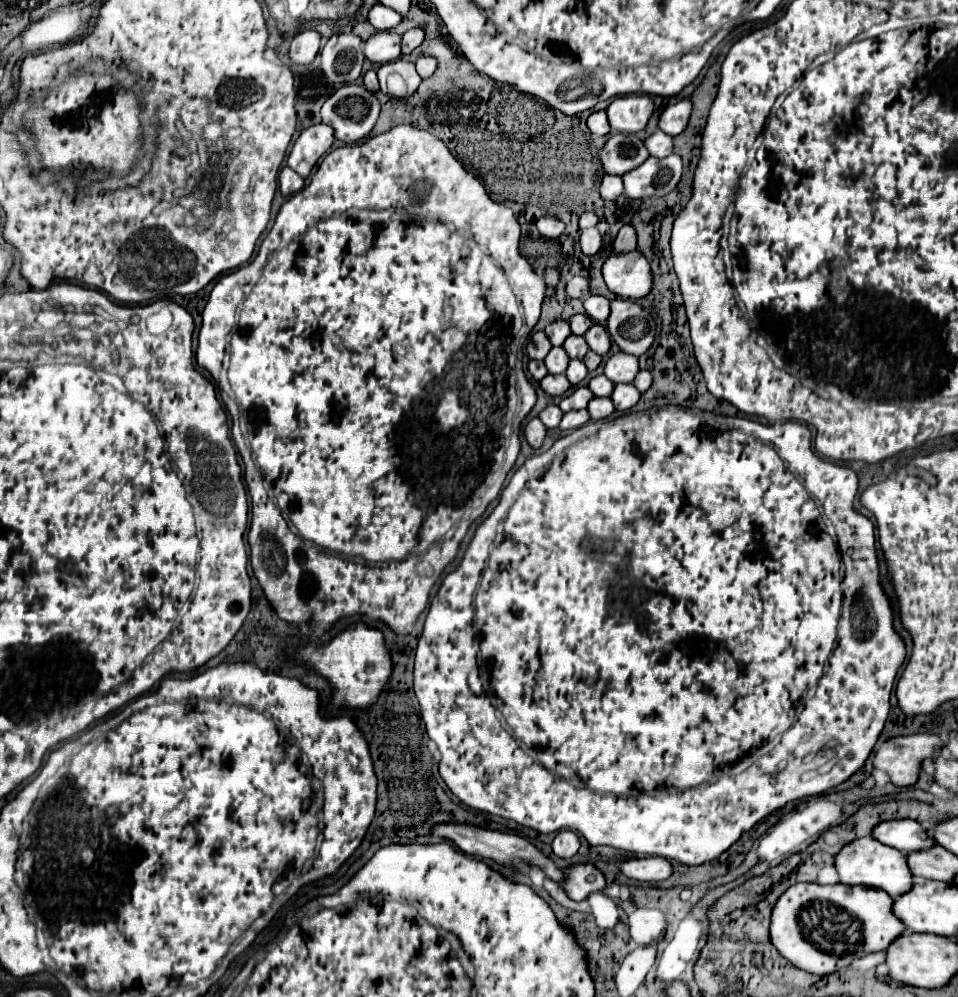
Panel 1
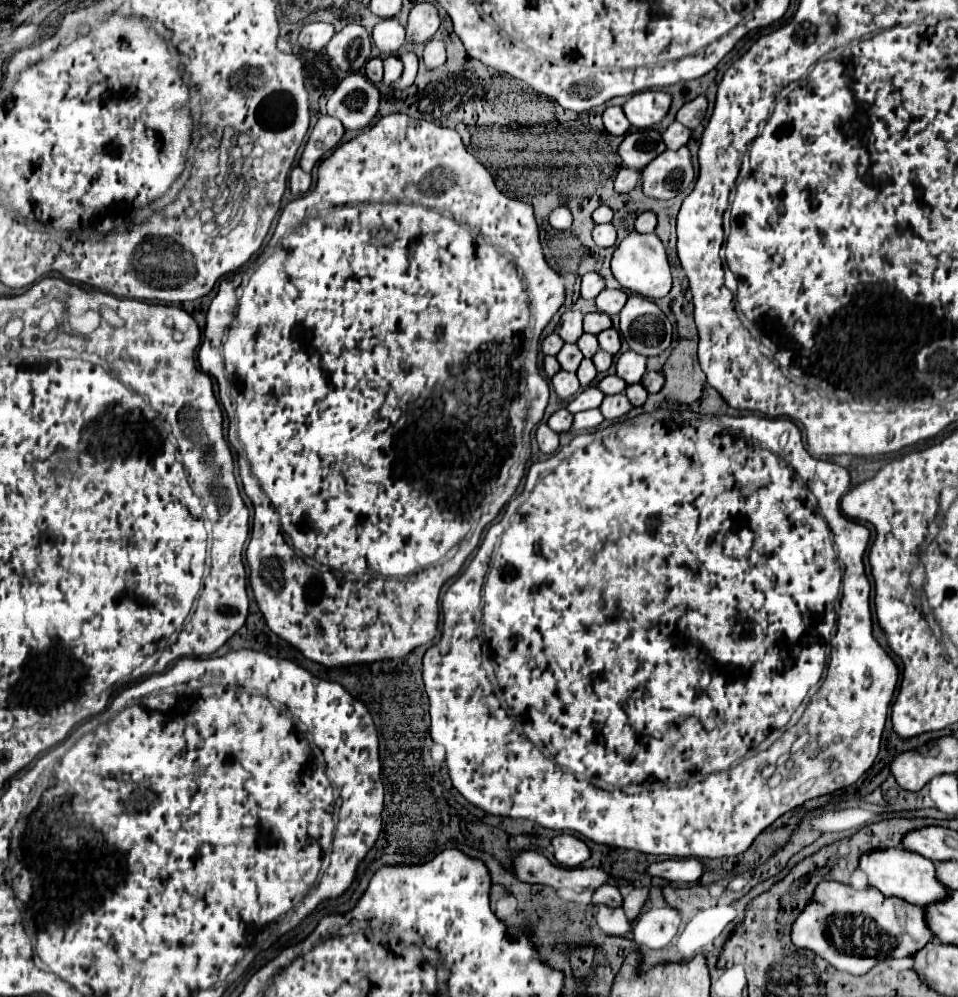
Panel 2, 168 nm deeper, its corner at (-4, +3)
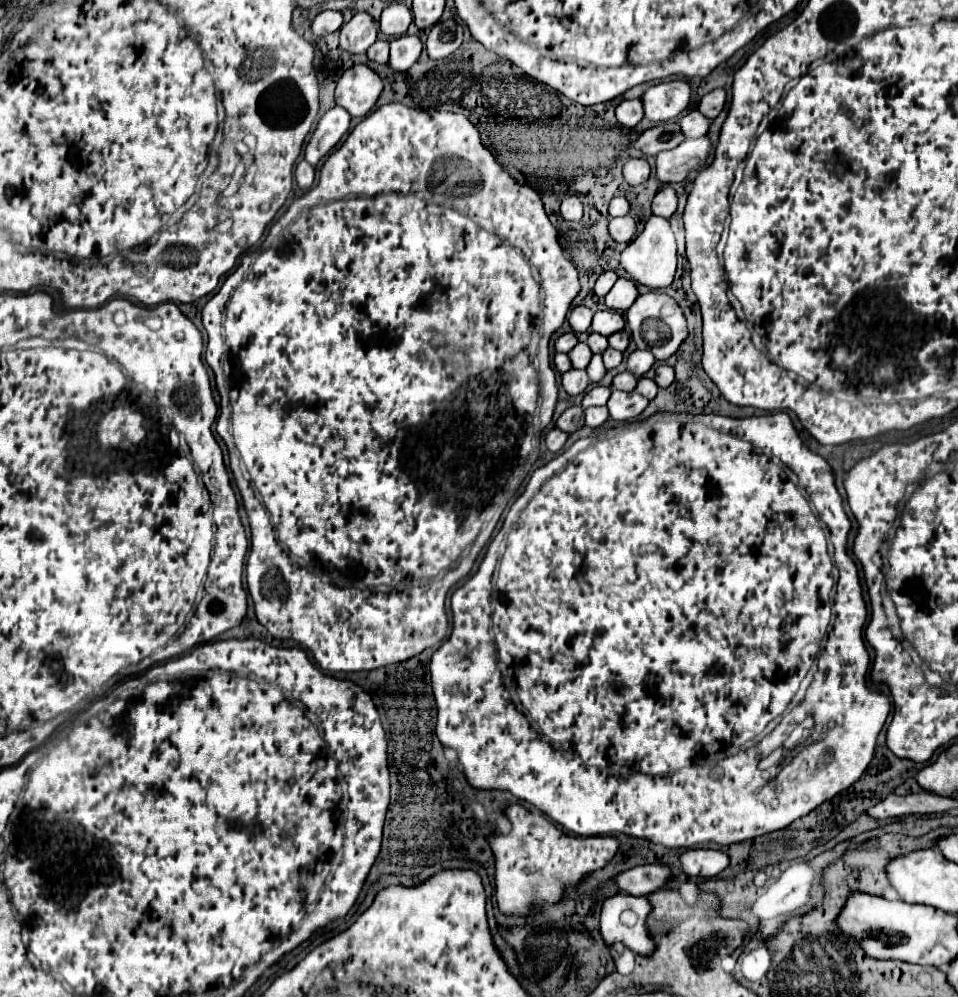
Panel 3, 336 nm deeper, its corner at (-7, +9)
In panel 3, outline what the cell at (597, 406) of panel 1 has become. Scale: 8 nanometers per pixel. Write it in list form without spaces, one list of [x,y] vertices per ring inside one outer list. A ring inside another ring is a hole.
[[[611,391],[611,397],[607,401],[609,407],[609,415],[615,421],[629,421],[635,419],[643,413],[643,409],[649,405],[649,399],[645,399],[643,395],[639,395],[637,391]]]

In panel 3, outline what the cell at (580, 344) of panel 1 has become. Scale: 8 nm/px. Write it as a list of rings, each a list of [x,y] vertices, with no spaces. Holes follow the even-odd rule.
[[[589,333],[587,345],[591,347],[593,353],[603,353],[609,343],[607,343],[607,337],[603,337],[603,335],[599,335],[599,333]]]

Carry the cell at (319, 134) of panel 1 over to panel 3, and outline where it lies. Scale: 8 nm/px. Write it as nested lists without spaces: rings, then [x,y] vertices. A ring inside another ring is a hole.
[[[343,107],[329,109],[317,123],[315,133],[311,135],[307,147],[305,147],[305,159],[315,167],[321,157],[325,157],[349,131],[351,117]]]

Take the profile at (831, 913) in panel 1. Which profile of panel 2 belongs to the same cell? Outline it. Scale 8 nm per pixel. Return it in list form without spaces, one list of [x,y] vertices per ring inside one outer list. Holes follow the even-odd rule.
[[[822,881],[816,887],[812,903],[798,915],[792,929],[796,947],[812,949],[838,971],[852,975],[864,975],[884,959],[914,957],[932,939],[924,907],[884,897],[878,889],[856,891],[836,881]]]

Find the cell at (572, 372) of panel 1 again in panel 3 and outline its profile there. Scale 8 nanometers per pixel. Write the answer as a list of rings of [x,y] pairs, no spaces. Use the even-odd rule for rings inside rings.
[[[593,355],[591,357],[591,363],[587,365],[587,375],[589,375],[589,379],[593,381],[593,383],[599,383],[601,379],[603,379],[603,375],[605,375],[605,365],[603,365],[603,361],[601,361],[601,355]]]

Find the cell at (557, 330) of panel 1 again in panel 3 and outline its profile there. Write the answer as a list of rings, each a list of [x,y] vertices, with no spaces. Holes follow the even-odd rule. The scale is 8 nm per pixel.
[[[575,307],[575,309],[569,311],[567,321],[569,321],[569,325],[571,325],[571,329],[575,333],[585,333],[589,329],[589,325],[591,325],[591,317],[593,317],[591,309],[587,309],[587,307]]]

